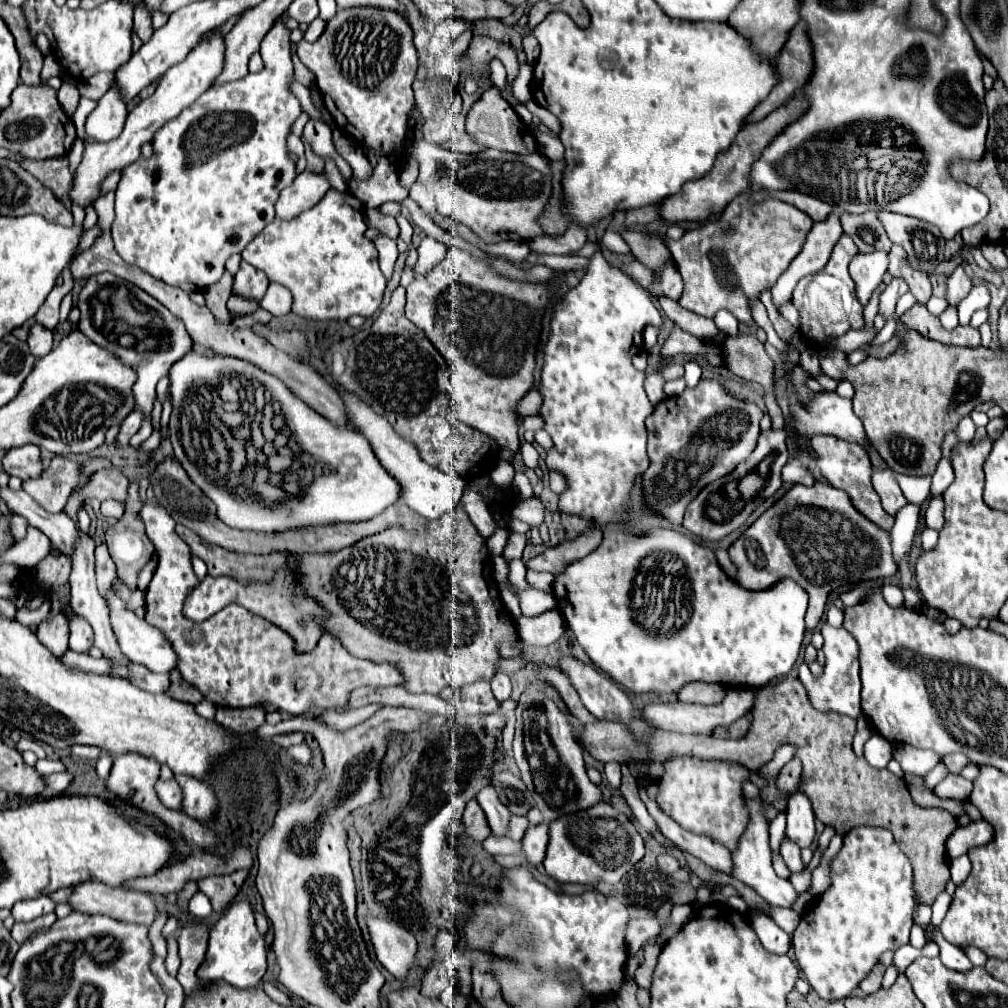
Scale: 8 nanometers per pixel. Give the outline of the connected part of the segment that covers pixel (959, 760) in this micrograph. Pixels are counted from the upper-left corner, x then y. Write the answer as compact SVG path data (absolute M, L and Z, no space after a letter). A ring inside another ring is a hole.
M945 754L945 756L941 756L941 762L943 762L953 774L959 772L963 766L971 764L971 760L969 760L965 754Z

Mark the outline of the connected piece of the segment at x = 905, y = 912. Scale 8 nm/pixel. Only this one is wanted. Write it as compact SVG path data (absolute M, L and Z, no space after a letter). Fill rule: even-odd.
M859 826L851 828L845 838L841 850L829 862L829 878L831 886L817 898L817 902L807 910L793 932L793 948L797 956L797 964L809 984L817 990L823 1000L845 1000L863 978L869 976L871 968L877 964L879 956L885 950L897 950L909 942L909 930L913 926L911 910L913 910L913 874L911 864L905 854L893 840L893 834L885 828Z

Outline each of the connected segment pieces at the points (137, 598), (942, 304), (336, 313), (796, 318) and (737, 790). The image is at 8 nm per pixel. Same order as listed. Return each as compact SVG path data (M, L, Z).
M119 578L113 584L117 584L121 588L121 594L119 596L127 602L127 608L129 610L135 610L135 608L139 608L139 606L145 604L145 592L141 592L141 590L129 590Z
M931 296L929 302L927 302L927 310L935 316L939 316L947 306L949 306L949 302L945 298L937 298L937 296Z
M329 190L313 208L291 220L275 218L247 248L243 260L263 270L269 282L283 284L293 294L293 312L311 320L337 320L349 316L371 318L379 308L385 278L379 270L377 248L365 238L363 204L349 192Z
M787 302L787 304L783 304L783 306L781 306L781 316L783 316L787 322L791 322L795 328L799 328L799 326L801 326L799 310L797 310L791 302Z
M691 756L673 758L665 762L665 774L659 778L657 802L661 810L667 812L673 820L677 820L683 828L697 834L711 834L715 840L723 842L729 850L733 850L749 818L743 804L745 796L741 790L741 782L747 776L747 768L735 762L703 762Z

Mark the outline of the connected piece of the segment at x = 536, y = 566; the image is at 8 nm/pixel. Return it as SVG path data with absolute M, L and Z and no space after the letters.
M587 530L585 534L577 536L575 540L567 540L563 544L553 546L553 548L547 548L545 552L531 558L525 566L535 572L555 574L555 570L563 570L563 566L567 566L569 560L581 558L581 556L589 554L591 550L595 550L599 546L601 538L603 538L601 530Z

